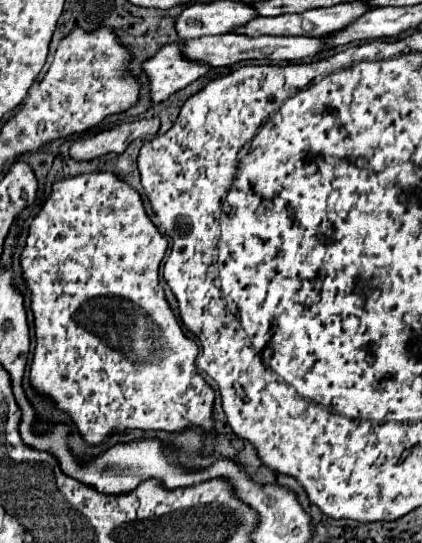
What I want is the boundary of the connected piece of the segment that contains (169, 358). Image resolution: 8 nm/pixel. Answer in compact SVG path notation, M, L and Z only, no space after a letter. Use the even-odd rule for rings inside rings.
M88 173L88 175L78 175L72 179L54 183L52 195L42 205L40 213L34 217L30 225L28 243L20 257L24 279L32 291L32 311L34 311L34 327L36 327L36 349L34 349L34 361L30 367L30 381L40 393L48 395L58 405L58 409L70 413L70 419L78 425L78 431L84 435L84 439L92 439L90 445L96 445L106 435L124 431L124 429L182 431L188 425L200 425L206 431L214 433L212 419L210 419L214 391L196 371L194 361L198 357L198 345L192 339L184 337L158 281L158 267L166 255L166 247L168 247L166 239L146 215L140 195L112 173Z

